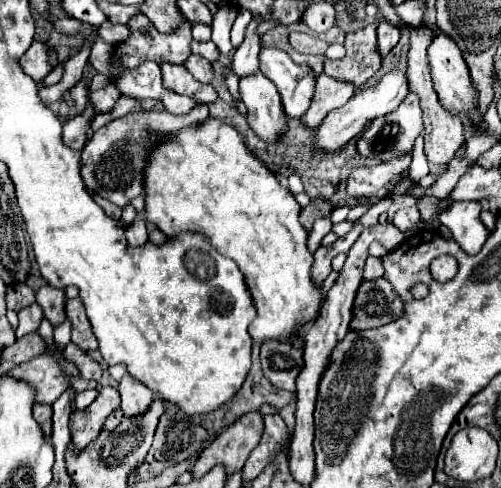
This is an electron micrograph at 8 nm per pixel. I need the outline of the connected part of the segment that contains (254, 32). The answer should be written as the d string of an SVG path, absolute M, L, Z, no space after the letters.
M254 17L248 27L246 27L246 37L242 45L236 49L234 59L232 59L232 69L244 77L254 71L258 71L258 53L260 53L260 35L258 35L258 25L262 23L262 17Z

